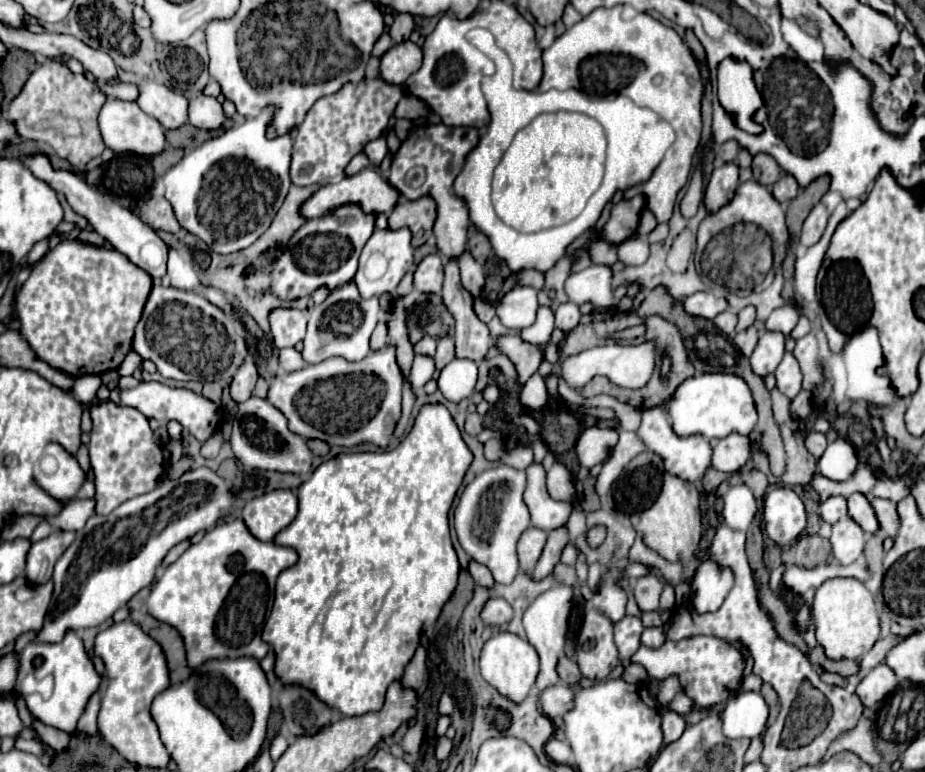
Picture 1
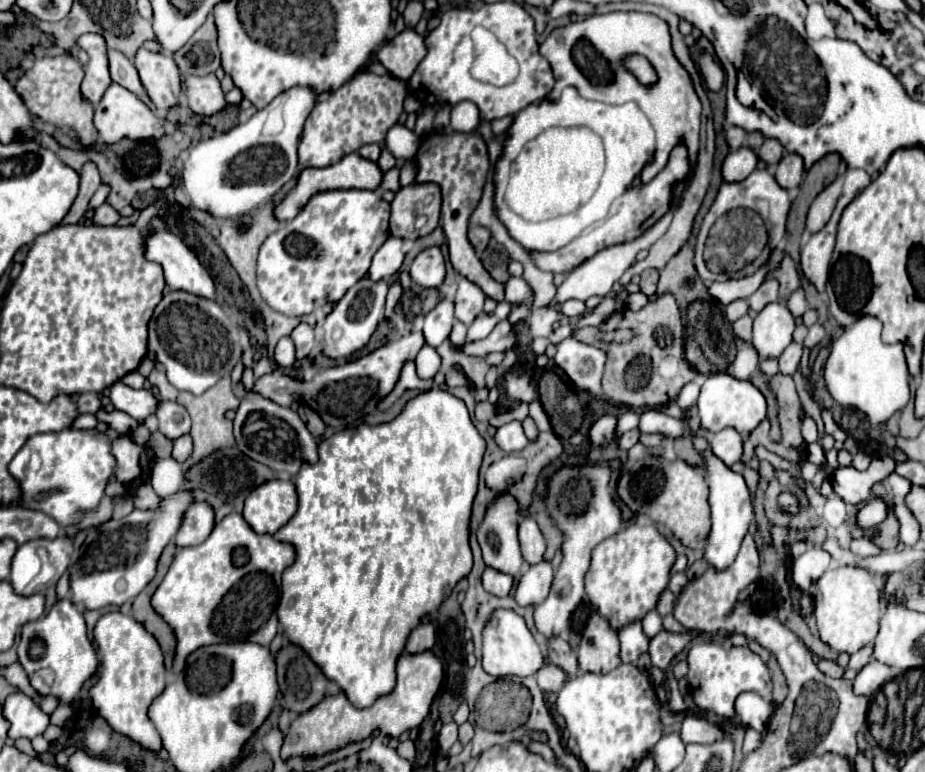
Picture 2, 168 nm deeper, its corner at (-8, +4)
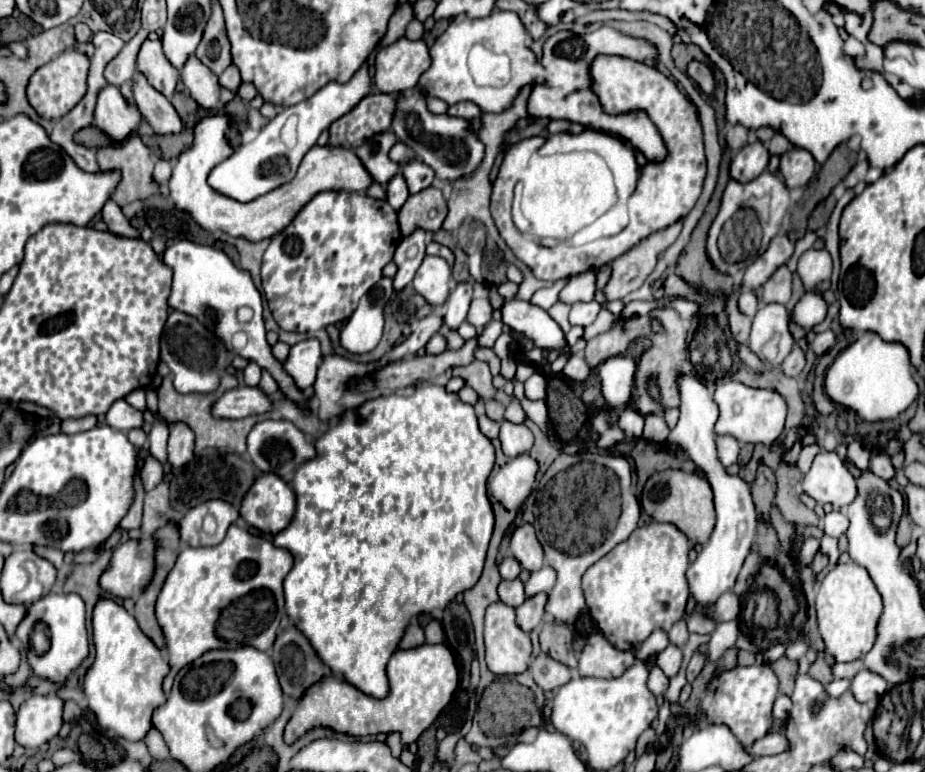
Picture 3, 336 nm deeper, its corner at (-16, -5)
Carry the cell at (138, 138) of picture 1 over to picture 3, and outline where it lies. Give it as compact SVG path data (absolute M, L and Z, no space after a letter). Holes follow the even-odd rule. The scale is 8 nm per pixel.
M108 85L100 91L94 111L94 125L112 141L120 143L120 139L128 139L128 135L132 135L142 123L144 117L140 115L136 103L128 103L120 87Z

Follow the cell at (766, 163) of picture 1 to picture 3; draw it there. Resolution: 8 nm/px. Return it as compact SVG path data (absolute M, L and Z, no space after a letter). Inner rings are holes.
M774 133L774 137L768 141L768 151L770 151L770 155L784 155L784 151L788 151L792 147L792 143L786 139L786 137L782 137L780 133Z

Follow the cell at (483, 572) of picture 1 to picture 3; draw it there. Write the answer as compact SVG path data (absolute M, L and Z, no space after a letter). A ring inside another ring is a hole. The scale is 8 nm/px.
M512 579L512 581L500 581L498 585L498 595L500 601L506 603L508 607L520 607L526 601L526 593L524 593L524 583L520 579Z

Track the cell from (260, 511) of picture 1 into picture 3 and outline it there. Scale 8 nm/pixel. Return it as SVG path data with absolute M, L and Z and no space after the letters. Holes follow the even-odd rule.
M268 473L256 479L240 507L240 515L248 525L272 535L288 527L292 511L296 511L294 491L278 475Z

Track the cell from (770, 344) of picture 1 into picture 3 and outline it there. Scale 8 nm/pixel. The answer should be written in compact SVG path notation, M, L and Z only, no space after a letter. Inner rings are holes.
M762 305L754 317L750 333L750 349L768 365L778 367L792 351L794 337L788 329L788 313L784 305Z

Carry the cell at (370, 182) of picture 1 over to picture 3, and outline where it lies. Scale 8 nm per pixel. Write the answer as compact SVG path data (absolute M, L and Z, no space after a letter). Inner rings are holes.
M228 115L204 117L194 129L192 147L188 147L178 157L170 177L170 195L174 205L182 211L188 211L194 221L208 231L224 231L232 237L260 241L284 231L284 227L288 227L288 223L292 223L292 219L300 213L300 207L304 207L304 203L308 203L308 199L312 199L314 195L322 191L366 191L372 185L372 177L368 175L368 171L364 171L364 165L352 149L326 145L312 147L304 155L300 169L290 185L282 185L250 203L236 203L234 199L222 197L206 183L208 173L232 153L232 147L228 145L228 139L224 135L226 131L230 131Z

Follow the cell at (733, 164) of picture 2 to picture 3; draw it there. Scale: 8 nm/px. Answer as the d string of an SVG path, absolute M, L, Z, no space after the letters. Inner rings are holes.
M760 141L746 145L732 159L730 177L736 179L738 183L750 183L752 179L756 179L756 175L760 175L768 167L768 159L770 159L770 153Z

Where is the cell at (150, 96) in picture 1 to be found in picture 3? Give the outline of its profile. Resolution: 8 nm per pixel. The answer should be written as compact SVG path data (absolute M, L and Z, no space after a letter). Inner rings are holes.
M146 39L140 53L138 53L138 67L136 67L146 79L148 83L160 91L166 99L172 99L176 83L180 79L180 73L176 67L172 67L172 63L168 63L164 51L162 51L162 43L160 39L150 41Z

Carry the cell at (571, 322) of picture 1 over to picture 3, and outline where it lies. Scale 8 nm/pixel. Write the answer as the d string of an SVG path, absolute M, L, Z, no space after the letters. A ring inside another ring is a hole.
M592 301L592 303L576 303L572 305L572 311L570 311L570 323L572 325L580 325L580 327L588 327L594 323L596 315L600 313L600 303L598 301Z

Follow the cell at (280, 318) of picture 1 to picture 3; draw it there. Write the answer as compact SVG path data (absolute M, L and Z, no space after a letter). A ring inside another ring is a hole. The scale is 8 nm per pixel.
M306 339L290 349L290 357L288 361L284 361L284 369L292 375L296 387L308 389L316 379L316 369L320 359L322 351L318 339Z

